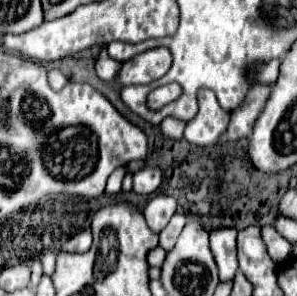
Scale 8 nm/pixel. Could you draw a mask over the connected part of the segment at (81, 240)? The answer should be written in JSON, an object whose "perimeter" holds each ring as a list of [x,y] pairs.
{"perimeter":[[[89,228],[81,230],[79,234],[75,234],[73,238],[69,238],[69,240],[61,246],[63,252],[87,252],[89,248],[91,248],[91,230],[89,230]]]}

